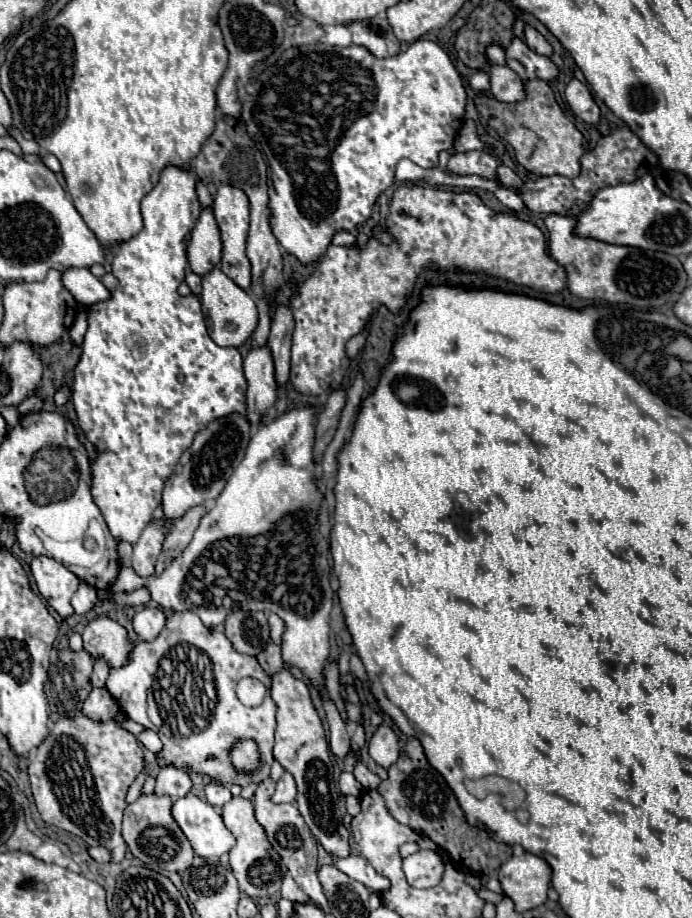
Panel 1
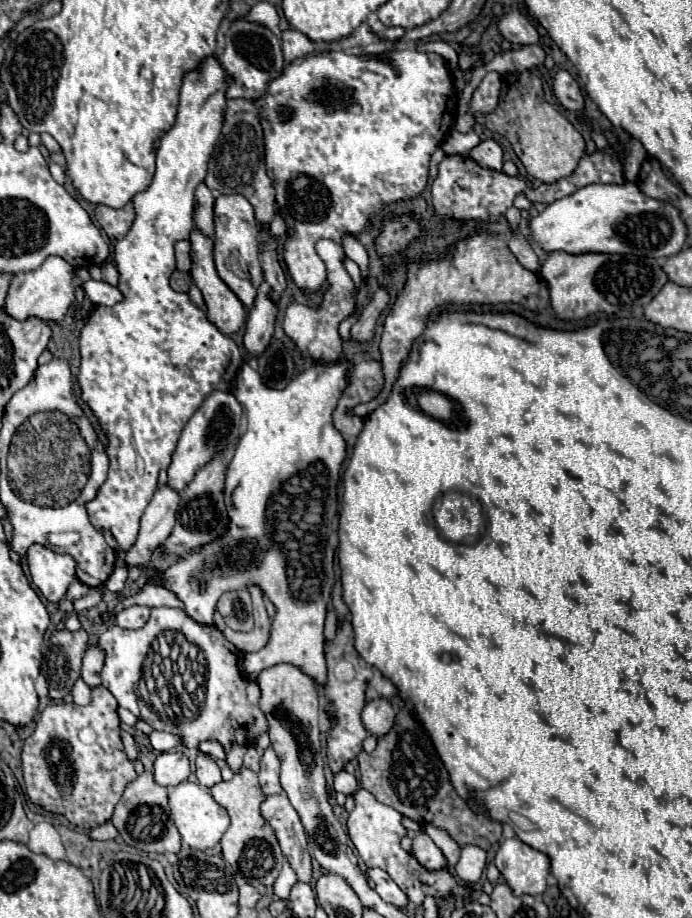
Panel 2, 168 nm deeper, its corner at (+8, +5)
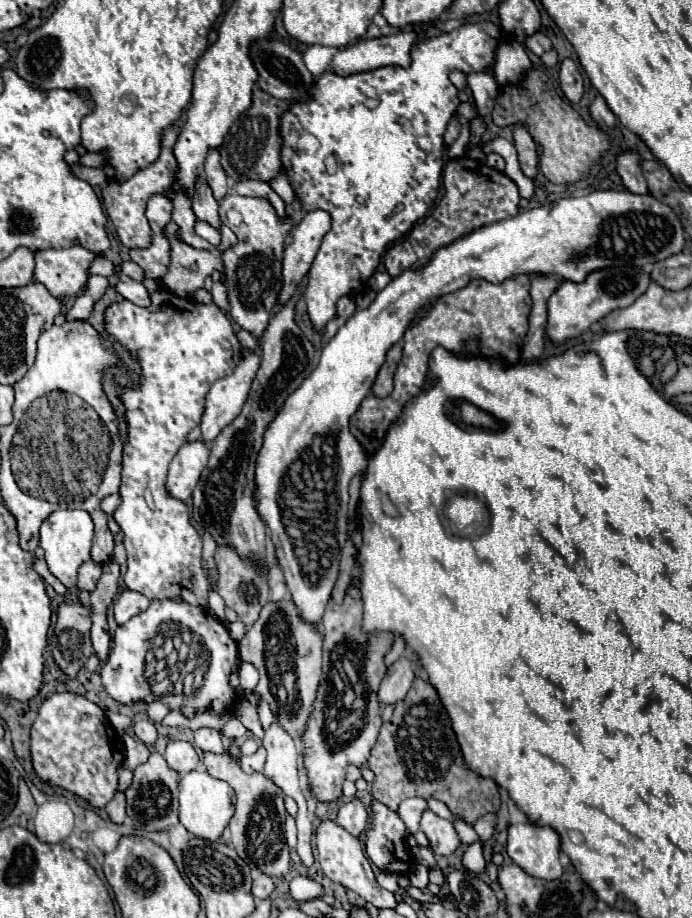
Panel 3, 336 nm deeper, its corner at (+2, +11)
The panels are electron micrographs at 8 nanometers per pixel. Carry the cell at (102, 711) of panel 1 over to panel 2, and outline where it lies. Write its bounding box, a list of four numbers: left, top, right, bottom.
[82,644,102,688]

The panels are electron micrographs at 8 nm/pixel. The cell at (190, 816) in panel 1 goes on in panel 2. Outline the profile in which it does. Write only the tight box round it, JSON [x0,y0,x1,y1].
[170,780,230,854]

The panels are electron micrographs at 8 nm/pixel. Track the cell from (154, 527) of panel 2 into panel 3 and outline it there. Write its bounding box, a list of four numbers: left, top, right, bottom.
[168,440,210,500]

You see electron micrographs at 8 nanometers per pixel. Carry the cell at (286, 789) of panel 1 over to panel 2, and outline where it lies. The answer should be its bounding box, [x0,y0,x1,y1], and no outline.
[260,748,282,796]

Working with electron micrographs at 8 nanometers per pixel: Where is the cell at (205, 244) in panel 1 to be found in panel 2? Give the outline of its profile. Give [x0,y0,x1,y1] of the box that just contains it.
[194,182,214,236]

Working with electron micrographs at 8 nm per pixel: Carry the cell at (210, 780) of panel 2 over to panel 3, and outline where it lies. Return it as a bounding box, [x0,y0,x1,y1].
[194,728,224,754]

